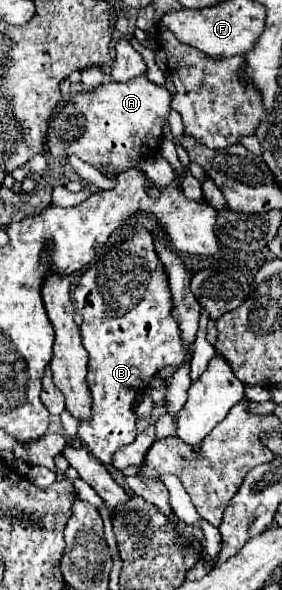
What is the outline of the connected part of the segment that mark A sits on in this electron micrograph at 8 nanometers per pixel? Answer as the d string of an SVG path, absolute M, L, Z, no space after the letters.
M133 78L129 82L107 82L95 88L93 92L83 92L71 96L69 102L65 102L61 108L53 112L53 118L49 120L49 132L47 132L47 148L53 156L79 156L83 162L99 168L107 166L107 172L111 176L117 176L129 168L135 168L139 160L145 156L159 156L161 148L161 136L163 136L163 124L169 118L171 112L171 100L173 94L159 84L149 82L147 78Z

